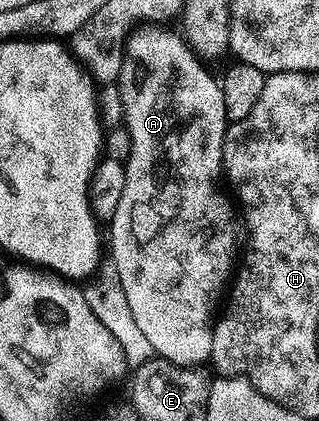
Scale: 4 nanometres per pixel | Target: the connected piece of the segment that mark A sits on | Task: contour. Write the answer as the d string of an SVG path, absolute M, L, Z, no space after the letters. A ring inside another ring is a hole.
M151 26L136 27L128 35L126 60L117 81L119 100L123 103L122 123L129 130L131 153L125 161L125 191L109 222L109 260L117 266L117 278L121 278L121 290L125 290L129 311L133 313L137 327L145 334L149 346L153 346L155 356L174 364L203 366L210 361L213 346L211 311L215 308L215 299L224 295L225 285L232 279L233 265L237 260L237 212L232 201L227 201L219 193L219 180L221 184L224 175L223 139L229 123L225 114L225 94L222 83L211 77L207 69L210 67L192 54L191 47L178 31L147 27ZM143 168L155 168L156 174L163 180L171 176L171 184L143 184L139 177Z

